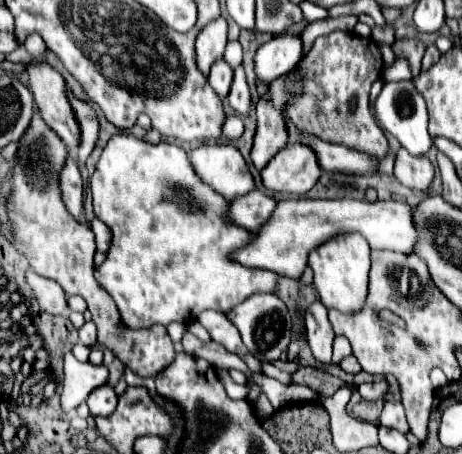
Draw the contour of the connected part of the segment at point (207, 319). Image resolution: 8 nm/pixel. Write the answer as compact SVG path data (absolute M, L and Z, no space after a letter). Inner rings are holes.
M204 311L204 313L198 315L198 323L210 333L212 341L216 341L216 343L220 343L222 347L226 347L228 351L236 353L236 355L248 365L250 371L260 373L260 361L258 361L250 351L246 351L244 343L240 341L238 329L226 319L224 313Z

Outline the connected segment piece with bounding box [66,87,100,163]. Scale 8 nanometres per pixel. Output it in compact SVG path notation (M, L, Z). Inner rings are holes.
M66 87L66 97L70 101L70 107L74 109L74 117L80 125L80 145L78 145L78 155L80 161L85 162L87 157L92 153L96 141L98 141L98 131L100 131L100 123L98 123L98 115L94 111L94 107L90 107L86 101L78 99L72 95L72 91Z

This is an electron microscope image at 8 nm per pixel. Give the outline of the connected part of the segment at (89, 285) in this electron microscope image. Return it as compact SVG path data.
M34 111L34 119L22 137L20 157L24 157L24 165L18 165L14 171L14 191L8 203L8 215L14 225L16 247L24 253L32 265L32 269L56 281L68 295L80 295L88 303L88 311L92 313L94 323L98 325L98 343L112 349L116 357L132 369L140 377L156 377L170 361L174 361L174 345L168 337L166 327L152 325L150 329L126 329L122 321L118 321L118 309L114 299L98 285L94 279L94 233L88 225L78 223L64 207L58 187L58 173L64 167L66 147L58 139L56 133L48 129L48 125L40 119L38 111Z

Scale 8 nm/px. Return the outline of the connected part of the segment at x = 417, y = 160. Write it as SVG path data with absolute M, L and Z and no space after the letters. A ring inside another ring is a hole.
M398 149L394 177L410 189L426 191L434 177L434 167L428 161L428 157L414 157L414 155L406 153L406 149Z

